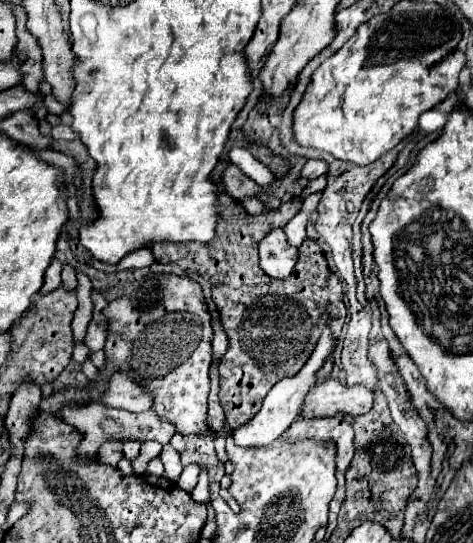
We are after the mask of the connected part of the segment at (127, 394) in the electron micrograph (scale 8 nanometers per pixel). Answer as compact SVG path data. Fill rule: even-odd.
M120 372L110 376L108 386L100 396L100 402L112 408L124 408L130 412L144 412L144 410L150 410L152 406L152 398L138 384L134 384Z

